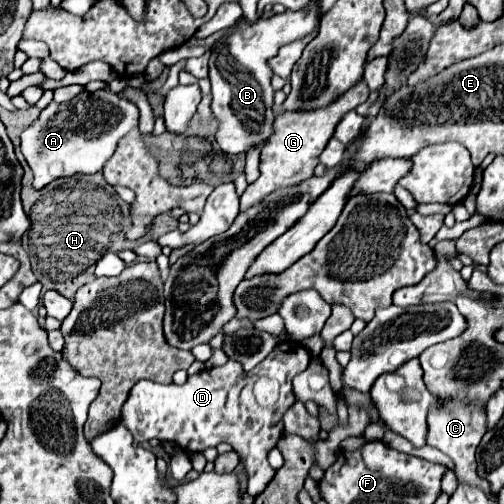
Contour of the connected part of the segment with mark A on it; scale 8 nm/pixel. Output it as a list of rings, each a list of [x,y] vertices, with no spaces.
[[[108,91],[80,93],[66,103],[50,103],[42,109],[40,119],[22,133],[22,155],[34,171],[34,187],[40,189],[58,177],[70,177],[74,173],[98,173],[106,161],[114,155],[118,141],[138,127],[138,107]]]

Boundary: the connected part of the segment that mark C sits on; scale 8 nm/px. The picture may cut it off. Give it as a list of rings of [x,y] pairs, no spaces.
[[[440,405],[430,411],[430,433],[428,433],[428,443],[438,447],[442,453],[446,453],[454,461],[454,473],[458,483],[470,485],[470,487],[480,487],[490,499],[496,501],[496,495],[490,491],[490,483],[486,479],[480,479],[476,471],[476,447],[486,433],[486,413],[478,405]]]

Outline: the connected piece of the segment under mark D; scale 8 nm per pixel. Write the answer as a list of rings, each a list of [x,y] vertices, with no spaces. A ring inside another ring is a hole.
[[[284,341],[284,343],[278,343],[274,347],[274,351],[268,355],[268,359],[264,359],[260,363],[260,367],[254,367],[250,373],[246,373],[240,367],[240,363],[228,361],[222,367],[212,367],[212,369],[204,369],[202,373],[190,375],[184,385],[174,385],[174,383],[160,385],[160,383],[142,379],[132,387],[132,391],[130,391],[130,395],[128,395],[128,399],[124,403],[122,423],[134,435],[136,443],[150,441],[150,439],[156,437],[160,441],[170,441],[170,443],[182,447],[184,451],[192,451],[192,453],[204,451],[206,447],[214,447],[218,443],[232,445],[232,449],[238,453],[238,457],[240,457],[240,461],[244,465],[244,473],[248,475],[246,477],[246,491],[252,497],[256,497],[266,489],[266,485],[274,477],[274,469],[268,463],[266,453],[278,443],[278,439],[282,435],[282,415],[296,401],[296,397],[292,393],[292,379],[294,379],[294,375],[302,373],[310,365],[310,361],[312,361],[312,355],[304,345],[300,345],[296,341]],[[260,377],[272,377],[272,379],[280,383],[280,397],[272,407],[260,405],[258,399],[254,397],[254,383]]]

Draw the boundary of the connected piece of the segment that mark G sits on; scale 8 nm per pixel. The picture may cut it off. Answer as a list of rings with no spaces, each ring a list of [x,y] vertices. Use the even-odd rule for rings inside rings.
[[[364,81],[354,85],[348,93],[344,93],[340,99],[336,99],[332,105],[316,109],[316,111],[288,111],[278,115],[273,123],[273,134],[261,147],[260,177],[246,187],[246,191],[240,197],[240,211],[246,211],[248,207],[260,203],[260,199],[268,197],[272,191],[280,187],[292,187],[296,183],[302,183],[304,179],[310,179],[314,175],[314,167],[318,165],[318,157],[324,151],[326,143],[332,139],[336,123],[350,111],[356,109],[360,103],[368,99],[370,89]]]

